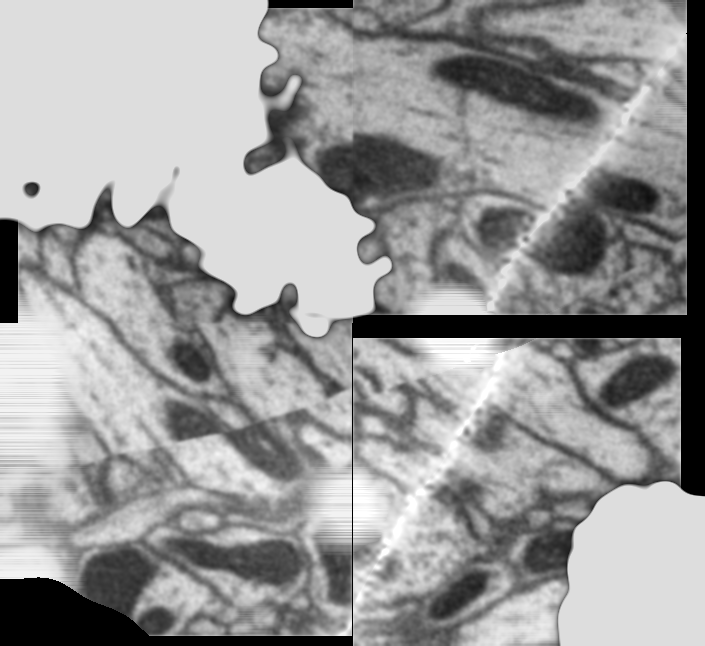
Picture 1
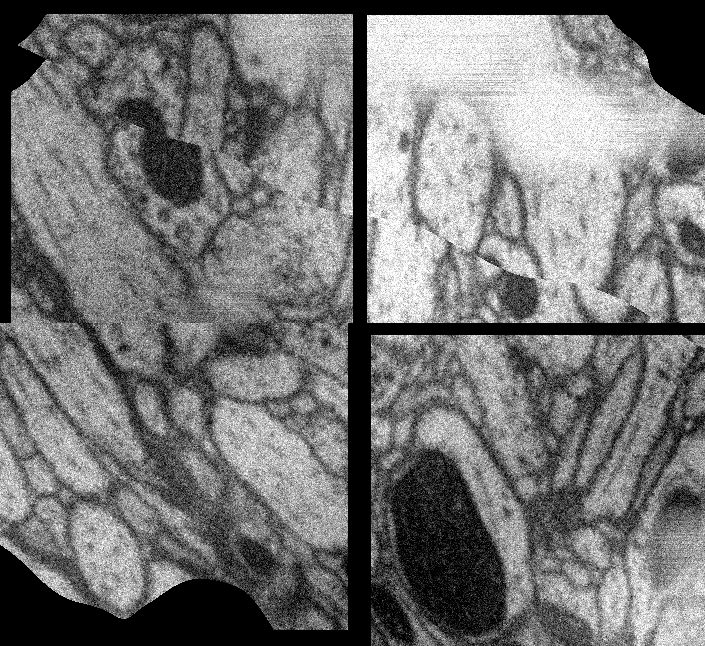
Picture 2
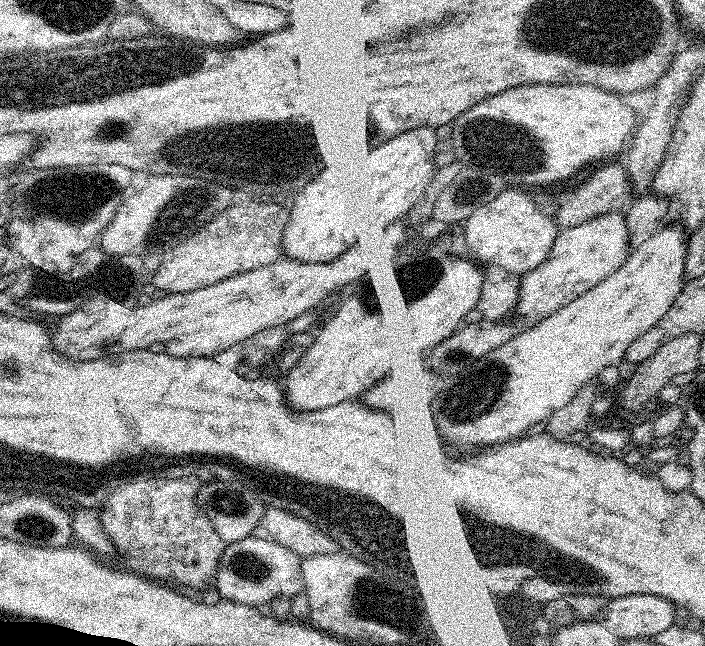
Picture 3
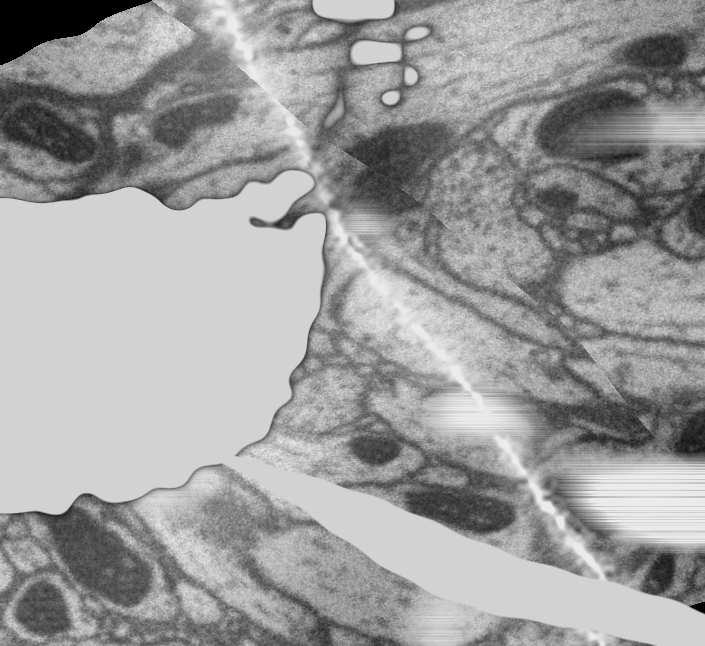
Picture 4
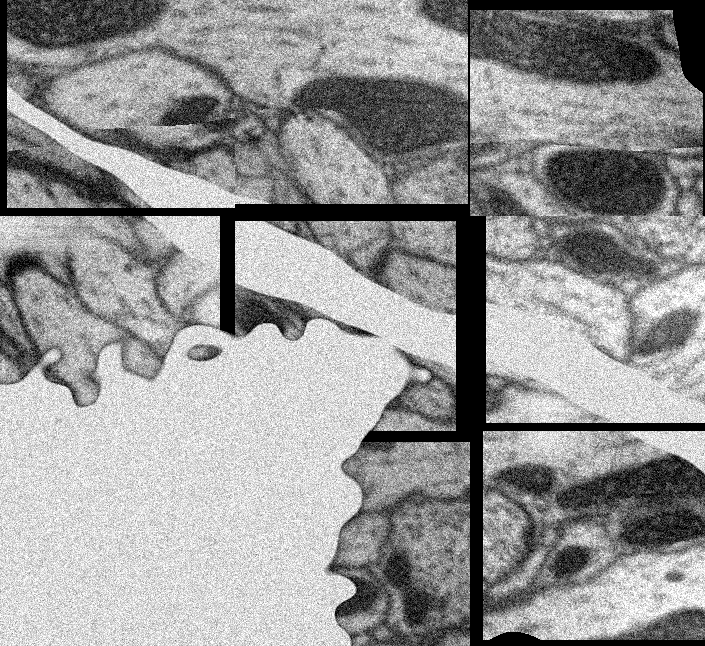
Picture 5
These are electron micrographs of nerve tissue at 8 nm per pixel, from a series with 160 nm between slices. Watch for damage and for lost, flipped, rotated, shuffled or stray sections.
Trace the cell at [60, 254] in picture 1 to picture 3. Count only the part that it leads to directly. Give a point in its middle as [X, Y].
[644, 217]

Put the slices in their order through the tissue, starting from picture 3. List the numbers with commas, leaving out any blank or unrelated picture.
3, 5, 1, 4, 2

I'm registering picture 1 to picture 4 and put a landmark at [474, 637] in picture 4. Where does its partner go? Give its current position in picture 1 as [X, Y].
[277, 536]

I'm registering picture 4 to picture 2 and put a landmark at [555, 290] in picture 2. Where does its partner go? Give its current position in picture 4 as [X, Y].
[386, 480]

